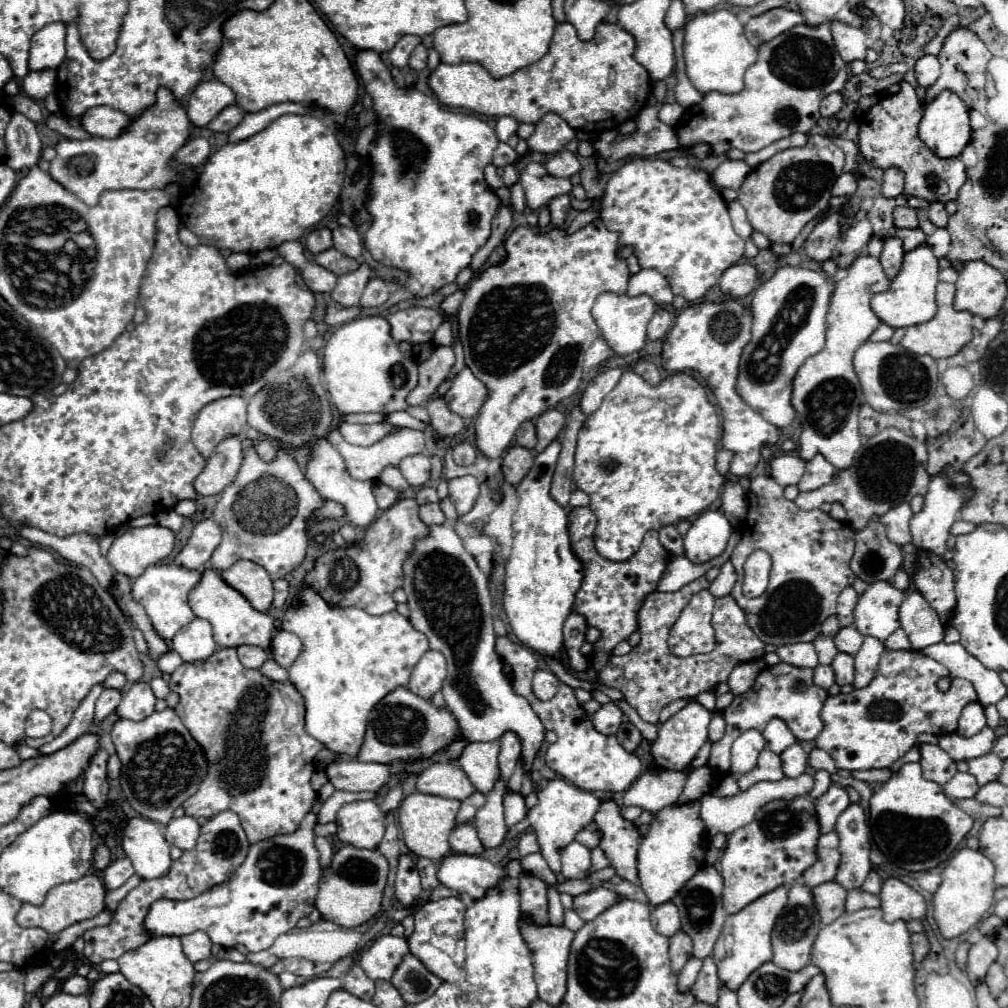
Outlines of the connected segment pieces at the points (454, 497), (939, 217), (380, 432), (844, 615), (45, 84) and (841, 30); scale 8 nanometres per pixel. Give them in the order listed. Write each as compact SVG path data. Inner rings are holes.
M460 476L460 478L452 478L448 480L448 498L452 500L452 504L456 506L456 512L462 516L466 514L476 498L478 498L478 480L474 476Z
M932 202L930 210L928 210L928 218L930 218L930 222L934 226L946 228L946 224L948 224L948 212L944 210L944 204L942 202Z
M340 422L340 426L338 426L344 440L350 444L358 444L358 446L370 446L394 428L396 426L390 426L390 424L366 424L366 426L362 426L362 424L348 424L348 422Z
M852 586L844 588L842 594L838 596L838 612L836 612L836 616L838 616L838 620L840 620L840 626L850 626L850 624L854 622L852 610L854 610L856 602L858 602L856 590L854 590Z
M32 70L22 80L22 88L27 96L35 100L43 100L55 91L56 70Z
M830 22L832 28L832 38L836 52L844 58L844 62L852 60L864 60L866 56L866 34L862 28L856 26L846 26L842 22Z

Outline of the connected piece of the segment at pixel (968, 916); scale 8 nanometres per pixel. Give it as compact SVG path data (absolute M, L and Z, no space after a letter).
M962 848L960 852L950 858L946 868L942 870L942 884L934 892L934 920L940 928L940 934L944 938L956 938L976 926L984 914L990 910L994 902L994 864L980 852L980 850L970 850Z

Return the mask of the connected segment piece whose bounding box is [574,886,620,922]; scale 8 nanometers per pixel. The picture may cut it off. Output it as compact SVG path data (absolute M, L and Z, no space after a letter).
M600 886L590 894L576 896L574 898L574 910L578 912L578 916L582 920L588 922L588 920L596 918L598 914L602 914L604 910L608 910L608 906L614 906L616 902L620 902L620 896L616 892Z

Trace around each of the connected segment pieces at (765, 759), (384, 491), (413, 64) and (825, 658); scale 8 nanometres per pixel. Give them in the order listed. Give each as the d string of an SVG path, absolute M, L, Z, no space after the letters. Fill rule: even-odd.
M762 750L756 768L746 772L746 774L742 774L738 778L738 786L740 786L740 790L748 790L756 782L762 782L762 780L782 780L782 778L784 778L784 774L782 774L780 756L772 754L770 750Z
M376 484L374 486L374 492L380 492L380 510L386 510L386 508L390 508L396 500L398 500L398 492L394 492L390 486L384 486L384 484Z
M422 44L416 46L416 50L410 56L410 68L414 68L414 70L426 68L426 58L428 58L428 50Z
M822 634L814 640L814 648L816 648L816 652L818 652L820 664L830 664L830 662L834 660L834 656L838 654L838 650L836 650L836 646L834 646L834 640L828 638L828 636L822 636Z

